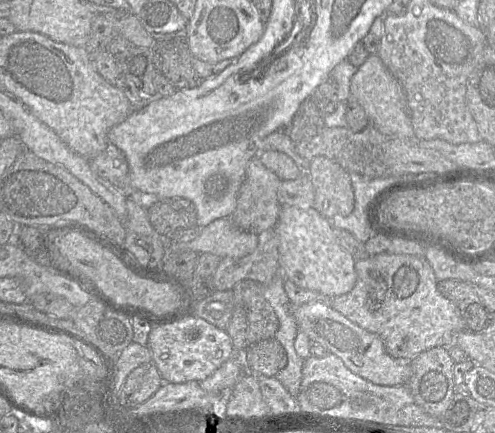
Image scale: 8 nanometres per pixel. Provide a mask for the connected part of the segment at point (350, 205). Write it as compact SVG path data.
M317 156L307 164L314 187L313 207L324 217L348 216L354 210L354 192L347 171L329 158Z

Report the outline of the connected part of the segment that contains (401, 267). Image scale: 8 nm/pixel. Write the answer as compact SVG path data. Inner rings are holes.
M381 253L356 260L354 288L331 299L331 307L361 328L377 334L387 353L412 360L434 347L457 345L460 319L454 303L438 290L438 280L424 256Z

